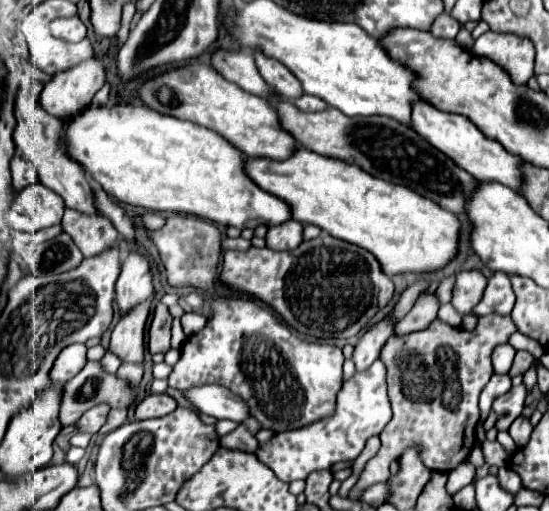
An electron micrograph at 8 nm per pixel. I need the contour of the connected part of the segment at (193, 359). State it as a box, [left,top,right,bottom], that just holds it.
[168,299,344,431]

